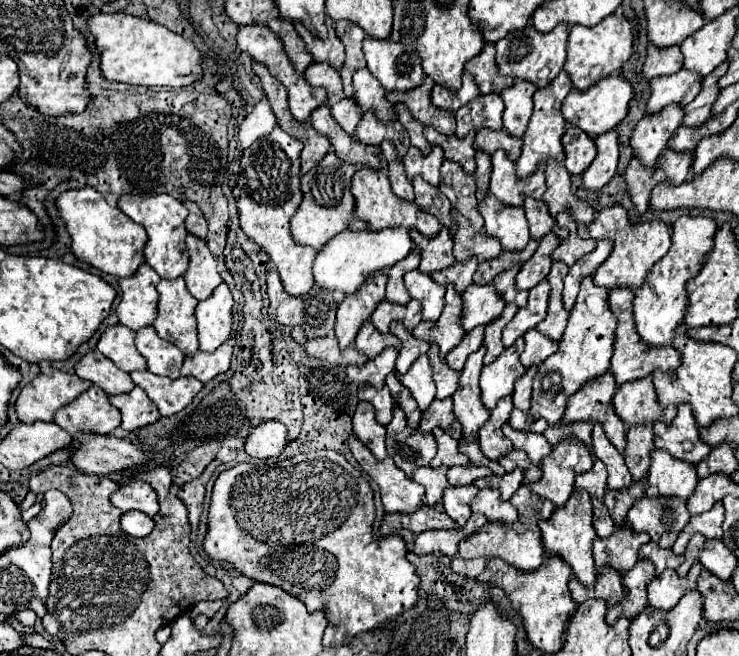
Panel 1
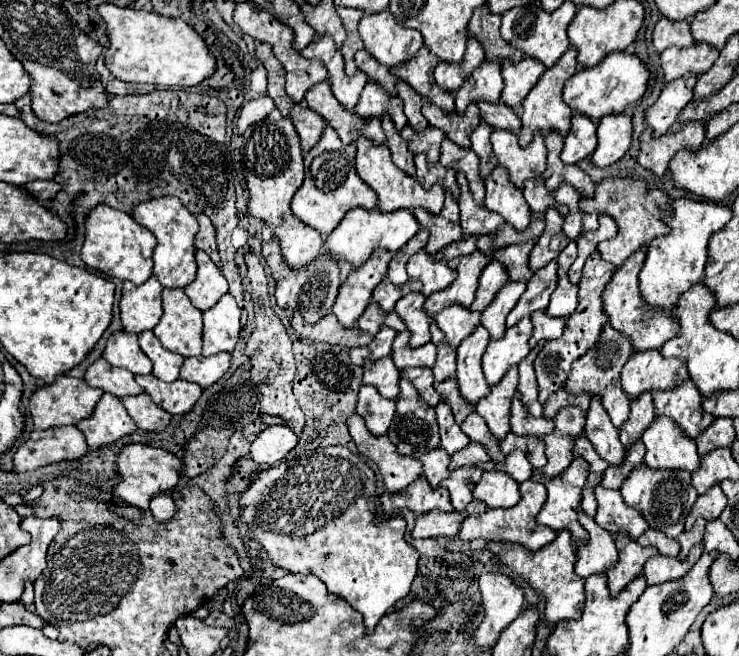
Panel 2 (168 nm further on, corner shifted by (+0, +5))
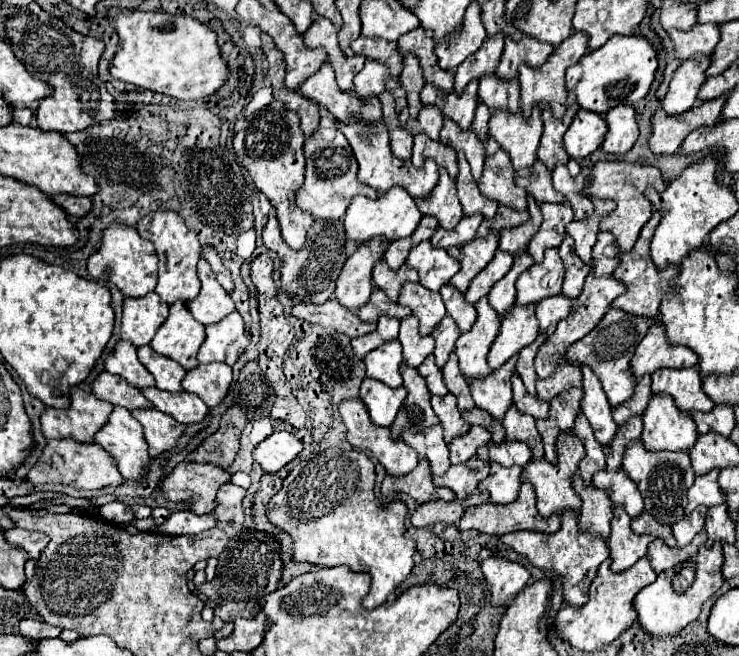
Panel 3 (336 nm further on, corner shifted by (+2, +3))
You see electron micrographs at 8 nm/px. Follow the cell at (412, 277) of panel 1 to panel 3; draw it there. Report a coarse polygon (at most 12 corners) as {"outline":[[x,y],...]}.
{"outline":[[429,240],[411,248],[407,266],[439,290],[459,262]]}

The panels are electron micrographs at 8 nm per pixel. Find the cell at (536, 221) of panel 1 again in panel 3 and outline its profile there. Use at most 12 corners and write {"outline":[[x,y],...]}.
{"outline":[[539,160],[531,176],[517,178],[535,202],[561,204],[565,196],[553,190],[551,172]]}

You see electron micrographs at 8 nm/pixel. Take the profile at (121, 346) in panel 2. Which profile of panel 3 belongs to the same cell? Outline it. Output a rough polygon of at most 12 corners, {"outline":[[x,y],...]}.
{"outline":[[125,340],[107,356],[105,370],[135,388],[155,386],[137,348]]}

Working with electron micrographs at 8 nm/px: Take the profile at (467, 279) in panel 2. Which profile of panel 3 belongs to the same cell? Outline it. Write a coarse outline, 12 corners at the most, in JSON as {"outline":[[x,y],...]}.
{"outline":[[499,234],[463,246],[461,270],[449,286],[467,292],[471,280],[497,252]]}

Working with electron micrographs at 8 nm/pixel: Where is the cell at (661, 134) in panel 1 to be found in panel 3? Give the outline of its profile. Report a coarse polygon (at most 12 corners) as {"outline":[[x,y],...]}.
{"outline":[[707,56],[675,70],[661,108],[667,116],[695,106],[705,82]]}

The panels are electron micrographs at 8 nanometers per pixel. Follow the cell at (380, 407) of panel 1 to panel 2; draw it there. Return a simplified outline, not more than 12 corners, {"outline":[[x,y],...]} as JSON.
{"outline":[[391,354],[365,362],[363,382],[379,394],[399,396],[399,368]]}

